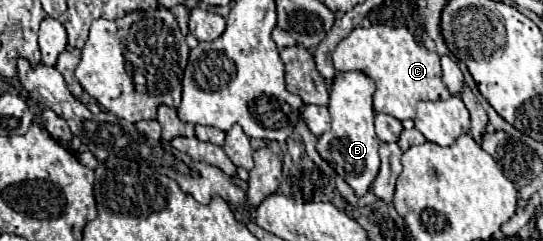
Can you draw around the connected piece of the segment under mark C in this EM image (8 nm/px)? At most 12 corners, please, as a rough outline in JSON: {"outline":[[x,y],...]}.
{"outline":[[356,27],[336,45],[338,71],[376,83],[374,111],[414,119],[452,97],[438,53],[406,27]]}

